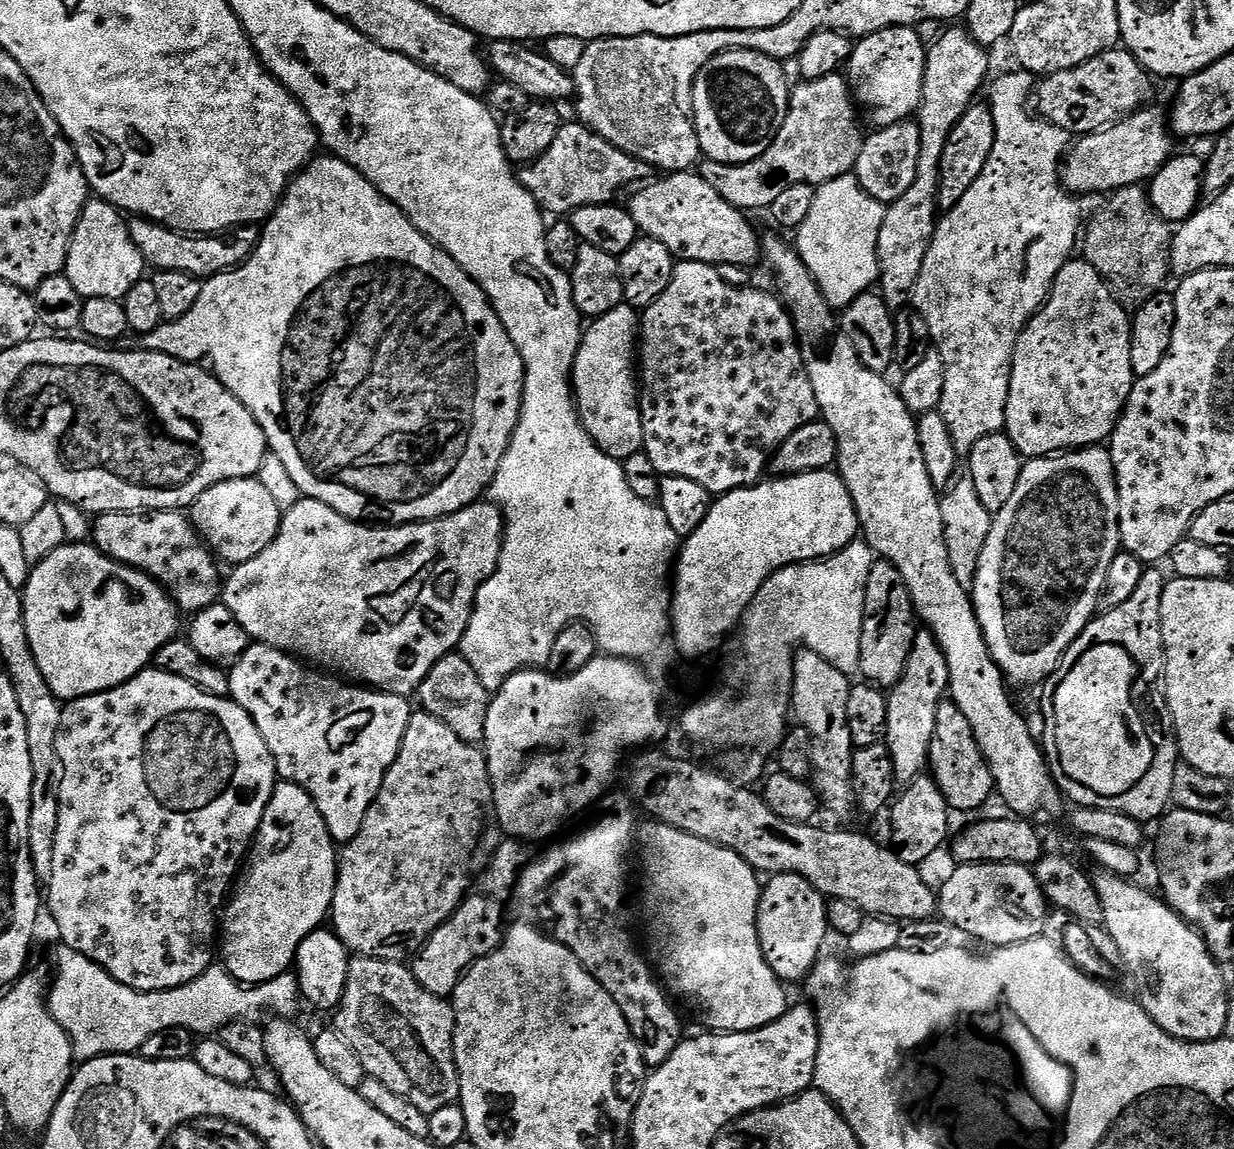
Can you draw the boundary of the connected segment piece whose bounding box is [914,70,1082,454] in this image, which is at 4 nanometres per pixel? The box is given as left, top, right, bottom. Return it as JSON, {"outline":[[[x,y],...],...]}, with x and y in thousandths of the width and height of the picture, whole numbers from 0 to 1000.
{"outline":[[[829,61],[823,63],[814,63],[807,70],[803,70],[800,77],[799,90],[806,99],[806,131],[802,131],[802,138],[799,138],[799,144],[796,144],[796,151],[793,151],[793,158],[783,165],[780,176],[776,176],[772,181],[767,182],[761,189],[759,203],[754,211],[754,218],[750,218],[750,228],[747,232],[747,238],[742,246],[741,255],[741,267],[742,271],[750,277],[750,284],[754,284],[757,305],[763,312],[765,325],[767,326],[767,336],[763,339],[763,350],[760,358],[766,365],[767,372],[772,382],[772,386],[778,395],[788,393],[796,381],[806,379],[814,376],[815,367],[815,346],[818,343],[818,326],[820,325],[820,309],[823,304],[825,294],[833,279],[846,267],[847,261],[853,252],[853,246],[857,242],[861,232],[870,225],[871,218],[874,216],[874,206],[877,202],[877,191],[875,195],[875,178],[871,170],[866,167],[861,159],[861,140],[867,128],[867,117],[857,110],[854,110],[849,104],[835,97],[835,88],[838,84],[838,77],[841,72],[837,64]]]}

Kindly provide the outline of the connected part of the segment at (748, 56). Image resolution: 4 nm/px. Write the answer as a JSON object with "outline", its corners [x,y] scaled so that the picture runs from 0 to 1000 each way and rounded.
{"outline":[[[597,42],[575,50],[575,54],[569,57],[561,76],[561,103],[564,105],[567,131],[573,138],[582,143],[604,143],[621,134],[639,101],[640,72],[635,67],[635,59],[633,53],[626,52],[621,47]]]}

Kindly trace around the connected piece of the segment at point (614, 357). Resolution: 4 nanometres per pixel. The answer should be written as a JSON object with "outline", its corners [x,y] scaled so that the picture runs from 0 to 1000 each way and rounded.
{"outline":[[[504,264],[490,275],[482,276],[472,290],[467,318],[464,319],[465,347],[473,373],[490,395],[505,401],[522,389],[517,347],[517,327],[514,323],[514,297],[517,292],[516,269]]]}

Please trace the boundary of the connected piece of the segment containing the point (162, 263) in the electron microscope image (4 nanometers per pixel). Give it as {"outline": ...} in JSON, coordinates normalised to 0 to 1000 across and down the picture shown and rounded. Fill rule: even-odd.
{"outline":[[[116,190],[105,191],[104,199],[105,207],[109,207],[109,214],[112,214],[112,221],[115,221],[117,229],[121,234],[147,237],[152,240],[157,240],[163,245],[168,244],[169,240],[176,240],[199,230],[206,221],[212,204],[212,199],[206,195],[186,198],[181,205],[147,204],[133,195],[126,195]]]}

